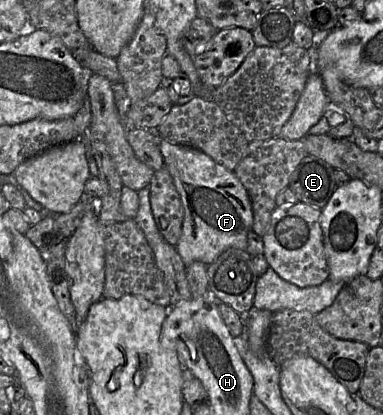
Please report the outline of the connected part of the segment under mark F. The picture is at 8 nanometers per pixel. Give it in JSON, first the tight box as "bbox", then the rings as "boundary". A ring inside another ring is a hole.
{"bbox":[160,139,253,267],"boundary":[[[160,139],[160,151],[164,167],[171,174],[181,199],[183,210],[182,233],[175,248],[187,267],[195,261],[211,264],[229,248],[245,250],[253,225],[253,209],[248,192],[234,171],[216,163],[211,157],[194,148],[185,147]]]}

